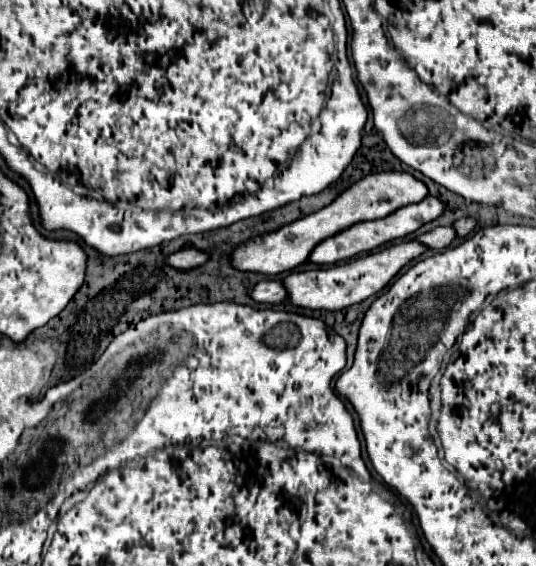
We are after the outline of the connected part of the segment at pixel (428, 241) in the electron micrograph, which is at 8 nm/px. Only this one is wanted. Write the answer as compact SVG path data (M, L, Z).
M438 226L438 228L434 228L432 232L418 236L418 240L420 240L422 244L426 244L428 248L434 248L434 250L444 250L444 248L448 248L454 238L456 238L456 234L454 234L454 228L452 228L452 226Z

